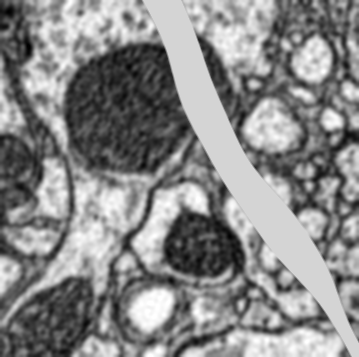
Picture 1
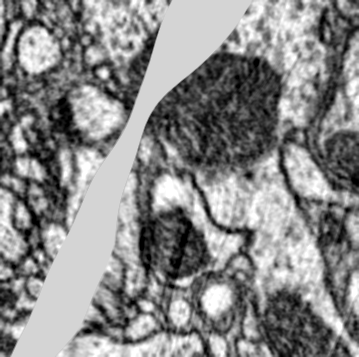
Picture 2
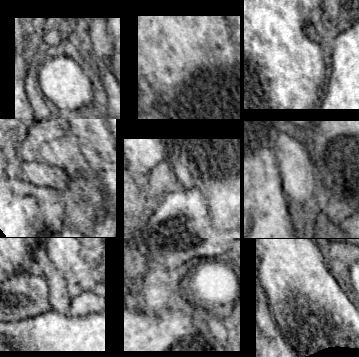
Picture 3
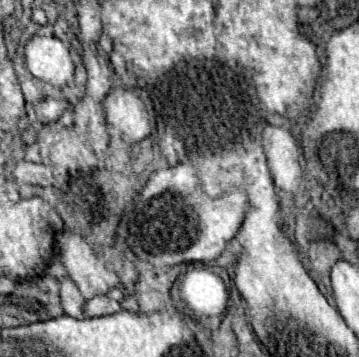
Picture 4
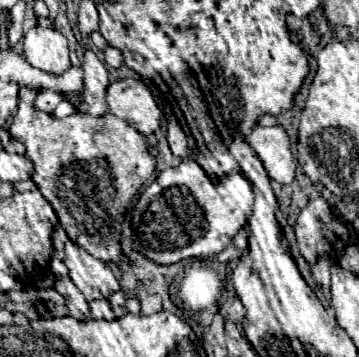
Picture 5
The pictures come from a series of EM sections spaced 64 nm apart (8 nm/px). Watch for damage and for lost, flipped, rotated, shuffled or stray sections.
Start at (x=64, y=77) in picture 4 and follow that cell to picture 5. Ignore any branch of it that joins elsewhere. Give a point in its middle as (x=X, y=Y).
(x=49, y=50)

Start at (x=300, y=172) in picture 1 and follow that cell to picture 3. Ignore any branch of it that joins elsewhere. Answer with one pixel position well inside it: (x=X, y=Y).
(x=40, y=174)

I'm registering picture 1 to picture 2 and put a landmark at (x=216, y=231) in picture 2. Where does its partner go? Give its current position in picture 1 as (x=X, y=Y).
(x=142, y=225)

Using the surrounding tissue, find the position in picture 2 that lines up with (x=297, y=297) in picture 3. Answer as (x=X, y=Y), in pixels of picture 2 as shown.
(x=289, y=313)

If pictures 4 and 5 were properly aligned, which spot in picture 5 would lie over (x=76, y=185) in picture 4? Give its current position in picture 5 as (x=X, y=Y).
(x=70, y=179)

